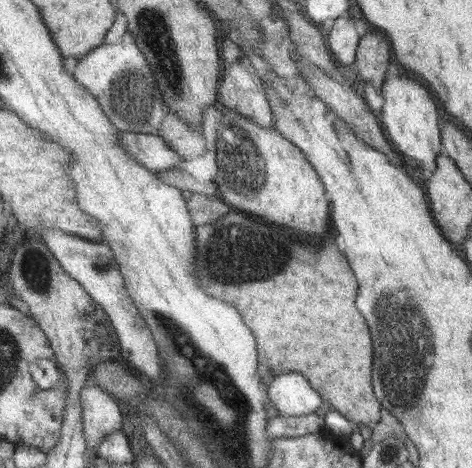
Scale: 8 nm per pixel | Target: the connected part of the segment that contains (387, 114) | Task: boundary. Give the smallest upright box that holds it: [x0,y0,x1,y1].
[381,74,439,170]

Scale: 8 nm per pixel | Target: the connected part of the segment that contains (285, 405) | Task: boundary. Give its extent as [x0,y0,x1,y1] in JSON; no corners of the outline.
[267,372,323,416]

